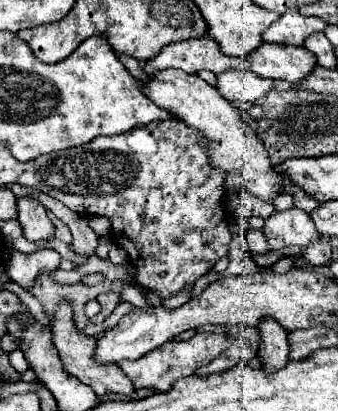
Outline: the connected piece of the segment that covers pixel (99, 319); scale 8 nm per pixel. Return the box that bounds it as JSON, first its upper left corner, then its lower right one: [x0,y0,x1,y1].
[90,292,120,324]

